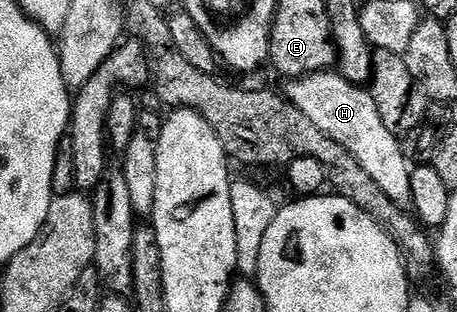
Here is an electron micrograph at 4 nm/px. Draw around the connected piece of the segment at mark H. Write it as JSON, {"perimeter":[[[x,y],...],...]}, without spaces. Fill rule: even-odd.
{"perimeter":[[[338,72],[310,74],[306,78],[294,78],[287,83],[286,97],[294,103],[326,136],[338,140],[342,148],[346,148],[370,172],[370,180],[390,196],[398,205],[407,207],[411,203],[410,176],[412,166],[402,145],[401,139],[396,138],[382,124],[382,116],[378,116],[378,104],[374,104],[371,93],[363,86],[350,84]]]}

